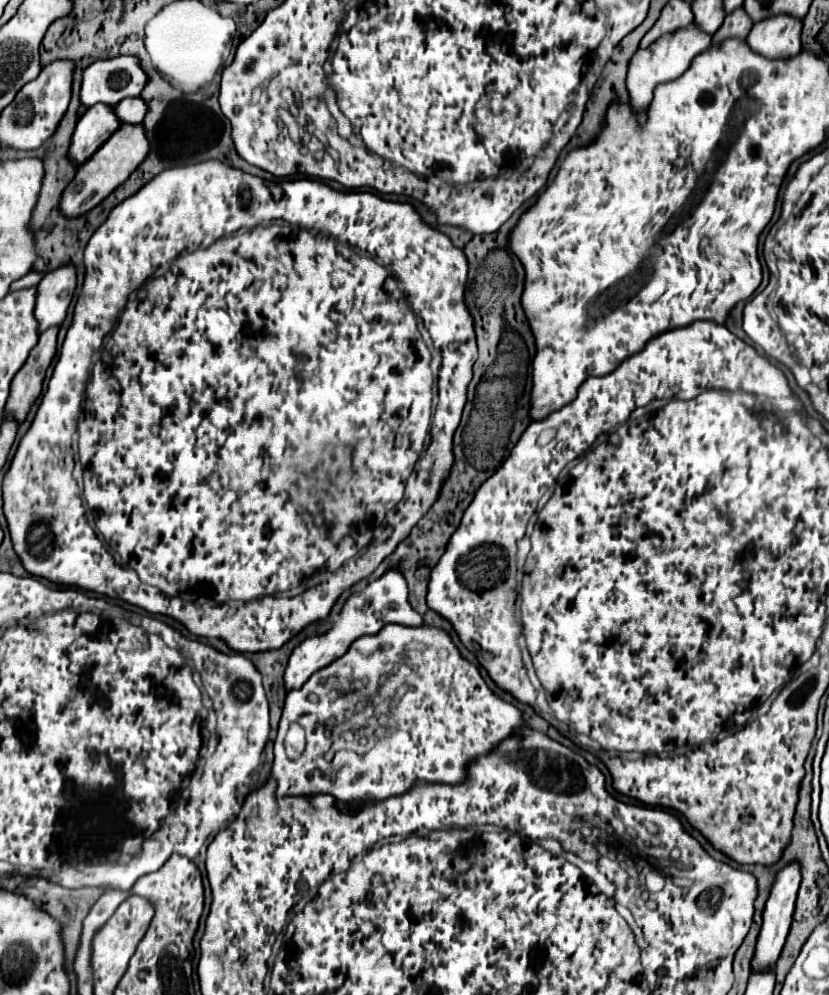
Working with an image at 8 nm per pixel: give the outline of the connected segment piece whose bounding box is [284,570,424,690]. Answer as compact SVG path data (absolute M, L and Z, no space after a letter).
M388 570L382 578L370 582L366 586L366 590L362 590L360 594L352 596L346 602L346 606L342 608L342 612L340 612L340 616L334 622L334 626L332 626L330 632L304 640L292 652L288 668L284 672L284 686L286 686L286 690L302 688L304 682L314 672L326 668L328 664L332 664L334 660L338 660L340 656L344 656L354 640L358 640L360 636L366 636L366 634L376 634L386 624L402 624L402 626L422 626L424 624L422 616L408 602L408 586L406 586L404 576L398 570Z

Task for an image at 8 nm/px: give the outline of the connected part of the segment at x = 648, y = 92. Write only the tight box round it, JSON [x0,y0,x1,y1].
[626,24,712,122]

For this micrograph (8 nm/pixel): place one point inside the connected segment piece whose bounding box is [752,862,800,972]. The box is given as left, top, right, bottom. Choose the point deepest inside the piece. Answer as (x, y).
(778, 913)

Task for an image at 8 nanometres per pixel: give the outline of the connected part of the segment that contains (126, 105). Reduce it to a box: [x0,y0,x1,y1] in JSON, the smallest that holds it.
[116,98,148,124]

